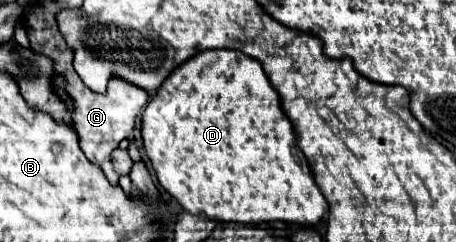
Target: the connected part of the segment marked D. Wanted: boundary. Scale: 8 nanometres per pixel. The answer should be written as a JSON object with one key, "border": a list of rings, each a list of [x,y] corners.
{"border":[[[204,50],[174,68],[144,108],[142,142],[160,186],[190,214],[244,224],[268,220],[316,224],[328,210],[328,202],[316,188],[310,168],[296,146],[292,124],[280,112],[276,90],[270,88],[260,62],[240,50]]]}

